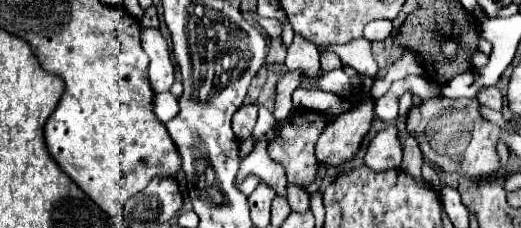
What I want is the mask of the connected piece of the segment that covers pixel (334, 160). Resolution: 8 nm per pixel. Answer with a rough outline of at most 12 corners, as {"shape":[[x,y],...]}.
{"shape":[[366,97],[332,119],[316,143],[318,161],[354,159],[372,125]]}

